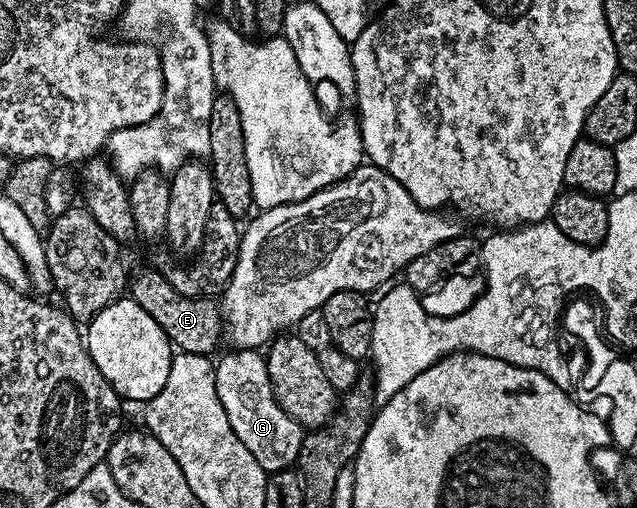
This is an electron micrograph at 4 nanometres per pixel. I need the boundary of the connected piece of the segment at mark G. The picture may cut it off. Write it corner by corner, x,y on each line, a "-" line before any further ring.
233,350
230,356
225,356
216,361
217,377
215,386
219,394
219,402
223,402
223,410
227,414
227,423
231,430
247,446
247,450
255,456
255,460
263,468
265,473
283,472
292,469
297,462
297,455
301,449
303,429
296,420
277,405
273,399
273,393
269,390
269,376
265,372
265,356
257,350

